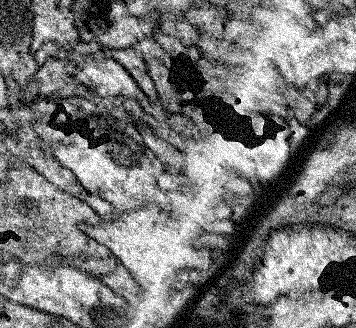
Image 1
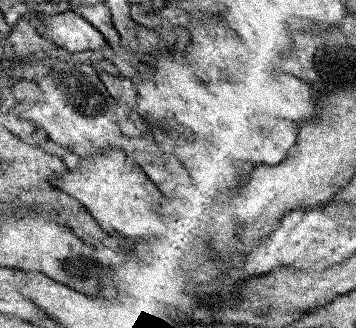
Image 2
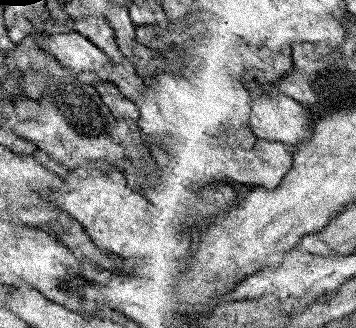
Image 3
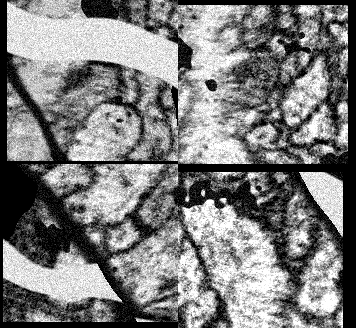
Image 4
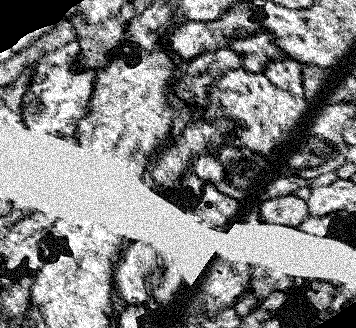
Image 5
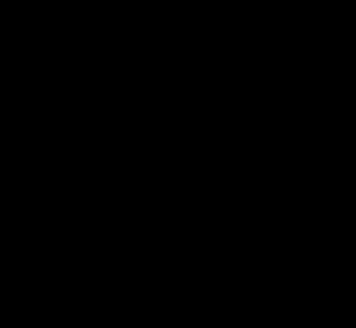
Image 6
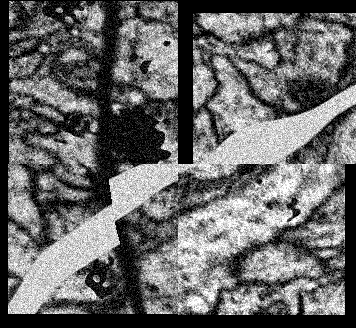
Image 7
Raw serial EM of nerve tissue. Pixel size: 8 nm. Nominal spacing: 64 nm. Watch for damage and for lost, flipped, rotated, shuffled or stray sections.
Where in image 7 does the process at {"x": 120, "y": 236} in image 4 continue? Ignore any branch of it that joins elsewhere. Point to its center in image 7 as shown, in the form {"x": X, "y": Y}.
{"x": 75, "y": 175}

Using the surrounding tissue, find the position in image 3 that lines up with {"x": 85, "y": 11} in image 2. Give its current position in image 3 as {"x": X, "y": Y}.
{"x": 91, "y": 32}

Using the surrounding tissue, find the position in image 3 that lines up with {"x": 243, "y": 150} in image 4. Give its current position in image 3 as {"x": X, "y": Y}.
{"x": 144, "y": 88}

